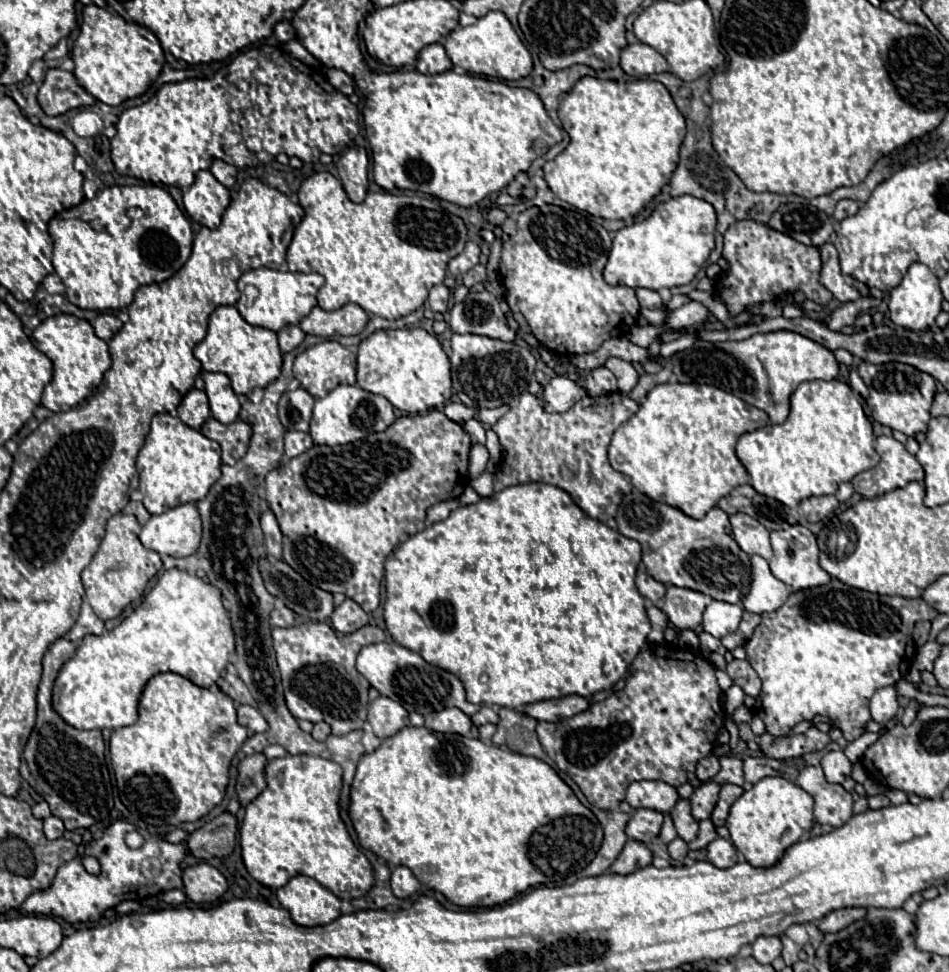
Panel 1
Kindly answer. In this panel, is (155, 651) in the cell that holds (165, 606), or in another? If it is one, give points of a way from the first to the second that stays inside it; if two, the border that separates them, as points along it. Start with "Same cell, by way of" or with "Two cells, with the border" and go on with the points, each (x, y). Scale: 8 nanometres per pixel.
Same cell, by way of (168, 643)

